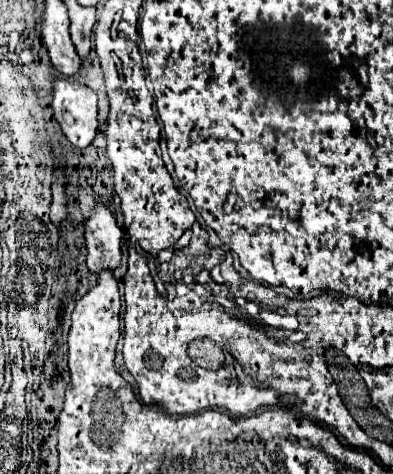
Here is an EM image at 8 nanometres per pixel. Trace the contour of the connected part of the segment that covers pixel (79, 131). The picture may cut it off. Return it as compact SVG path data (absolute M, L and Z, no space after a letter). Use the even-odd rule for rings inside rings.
M53 79L53 89L53 115L65 137L77 149L89 147L99 127L95 91L79 85L75 79Z

